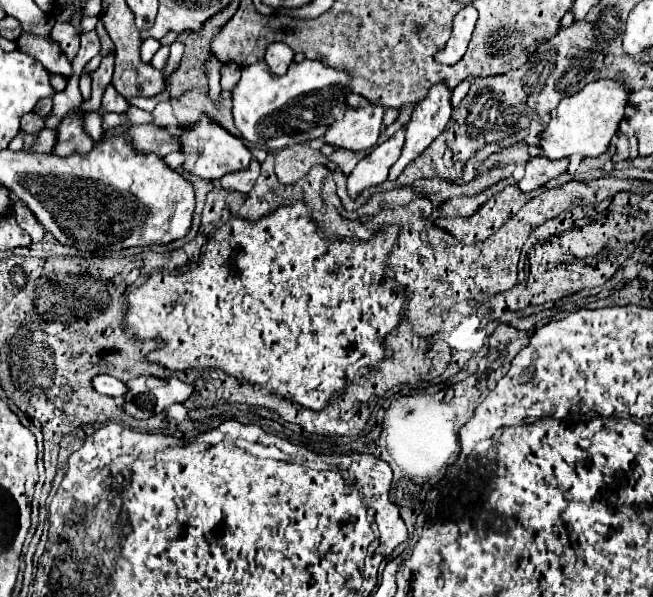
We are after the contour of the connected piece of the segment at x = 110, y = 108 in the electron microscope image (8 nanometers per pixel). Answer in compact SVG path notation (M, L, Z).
M108 86L106 92L104 92L104 98L102 98L102 112L116 112L116 114L124 114L128 110L128 104L126 100L112 88Z

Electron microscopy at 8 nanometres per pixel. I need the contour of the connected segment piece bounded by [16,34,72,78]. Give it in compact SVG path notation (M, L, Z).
M20 34L20 38L16 40L16 46L20 52L36 58L50 74L62 74L64 78L72 76L72 66L68 58L64 56L64 52L60 50L58 42L48 44L46 40L40 40L38 36Z

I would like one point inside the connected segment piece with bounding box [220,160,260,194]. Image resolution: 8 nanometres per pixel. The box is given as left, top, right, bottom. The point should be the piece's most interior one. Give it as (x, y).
(242, 181)

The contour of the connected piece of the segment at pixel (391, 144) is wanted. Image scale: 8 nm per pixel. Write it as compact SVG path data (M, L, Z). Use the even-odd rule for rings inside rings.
M404 128L398 130L388 142L376 146L368 156L364 156L358 166L348 176L348 196L354 200L358 194L370 186L382 184L388 178L390 166L398 160L404 142Z

